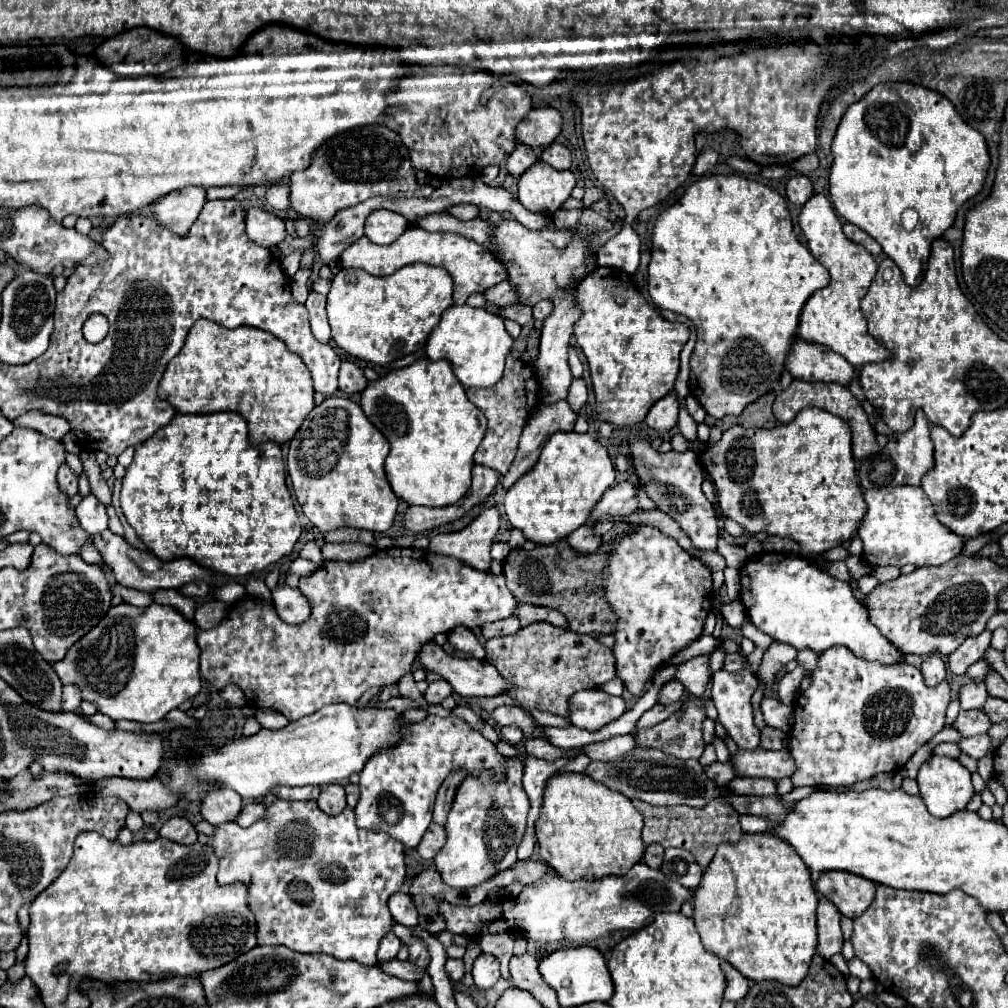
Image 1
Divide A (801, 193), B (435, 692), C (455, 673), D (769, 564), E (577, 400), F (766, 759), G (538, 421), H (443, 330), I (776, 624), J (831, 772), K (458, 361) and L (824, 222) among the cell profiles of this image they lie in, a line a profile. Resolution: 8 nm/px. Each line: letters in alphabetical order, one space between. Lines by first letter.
A
B
C
D I
E
F
G
H K
J
L

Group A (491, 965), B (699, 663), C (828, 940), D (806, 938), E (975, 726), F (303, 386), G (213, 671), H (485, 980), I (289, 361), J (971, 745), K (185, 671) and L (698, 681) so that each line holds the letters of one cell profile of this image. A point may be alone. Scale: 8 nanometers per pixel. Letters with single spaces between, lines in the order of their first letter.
A H
B L
C
D
E
F I
G
J
K

